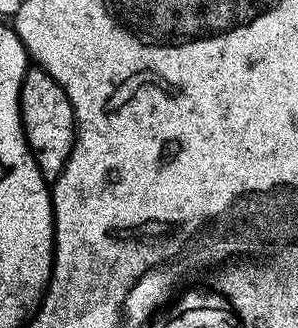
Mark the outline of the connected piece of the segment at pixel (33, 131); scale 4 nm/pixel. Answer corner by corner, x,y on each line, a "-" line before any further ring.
36,65
26,70
25,80
21,83
21,127
25,131
25,139
29,142
29,151
35,165
39,165
39,173
47,181
56,181
71,157
73,143
77,140
77,123
73,120
73,106
67,93
63,93
61,86
42,67

